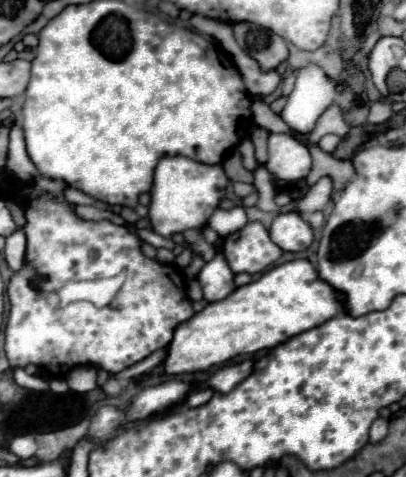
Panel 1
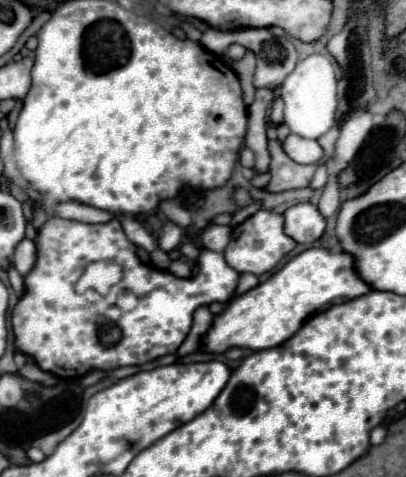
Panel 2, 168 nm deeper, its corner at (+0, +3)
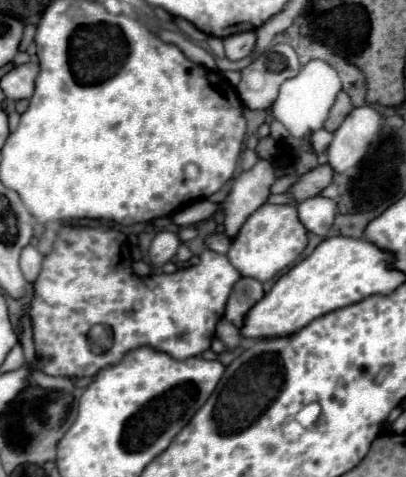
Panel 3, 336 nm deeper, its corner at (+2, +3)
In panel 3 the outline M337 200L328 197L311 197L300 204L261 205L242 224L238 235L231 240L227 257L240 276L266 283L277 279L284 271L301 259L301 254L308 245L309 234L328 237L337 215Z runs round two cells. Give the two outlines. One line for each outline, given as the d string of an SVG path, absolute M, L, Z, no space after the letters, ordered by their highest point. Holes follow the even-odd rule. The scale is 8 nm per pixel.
M317 195L317 197L311 197L297 204L300 222L306 226L309 234L328 237L338 213L336 203L337 200Z
M296 204L261 205L242 224L238 235L231 240L227 257L240 276L266 283L277 279L284 271L301 259L301 254L308 245L309 232L300 222Z

